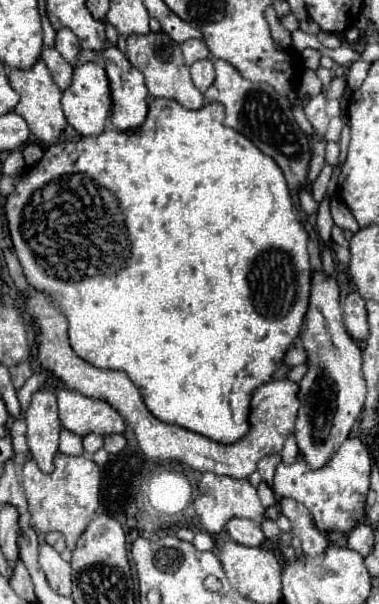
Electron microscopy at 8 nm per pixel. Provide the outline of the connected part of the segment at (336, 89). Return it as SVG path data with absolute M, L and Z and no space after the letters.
M335 77L333 79L333 83L331 83L331 87L325 91L327 95L329 95L329 99L341 99L343 97L343 93L345 93L345 79L339 79L339 77Z

